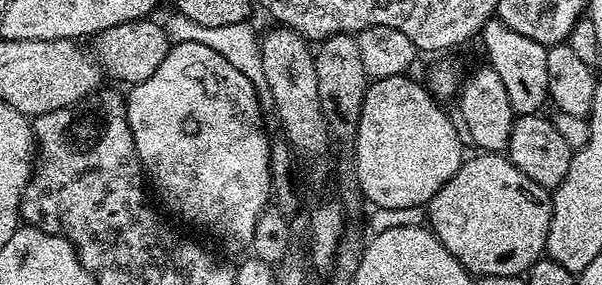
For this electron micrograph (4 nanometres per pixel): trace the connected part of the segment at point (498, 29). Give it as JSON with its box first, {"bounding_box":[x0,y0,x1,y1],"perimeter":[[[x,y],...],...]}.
{"bounding_box":[479,20,550,115],"perimeter":[[[490,20],[479,38],[480,41],[485,41],[488,65],[499,75],[499,80],[503,80],[503,88],[507,91],[507,100],[511,100],[514,115],[538,113],[542,109],[540,106],[550,101],[547,84],[547,48],[507,28],[500,20]]]}

